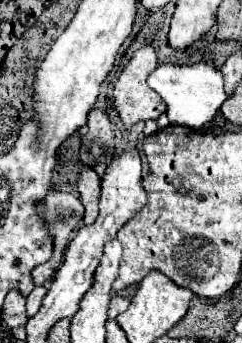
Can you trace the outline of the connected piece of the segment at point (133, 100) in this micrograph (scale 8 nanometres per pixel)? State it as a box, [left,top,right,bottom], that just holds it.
[113,45,165,129]

